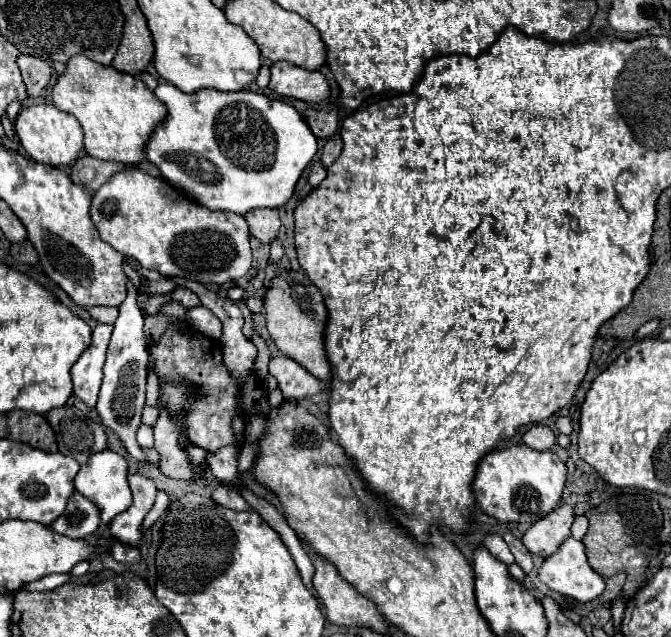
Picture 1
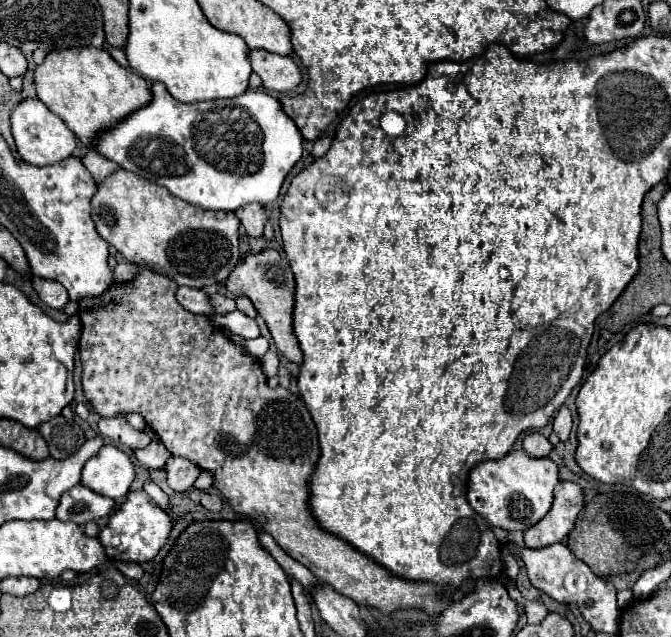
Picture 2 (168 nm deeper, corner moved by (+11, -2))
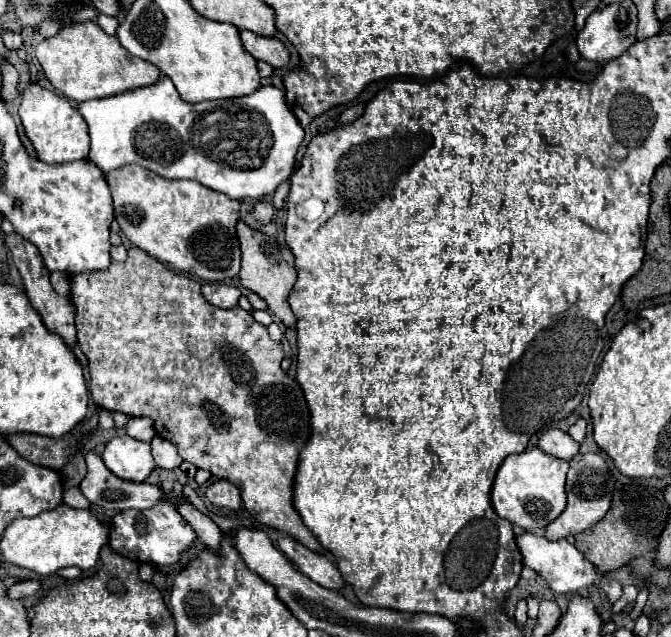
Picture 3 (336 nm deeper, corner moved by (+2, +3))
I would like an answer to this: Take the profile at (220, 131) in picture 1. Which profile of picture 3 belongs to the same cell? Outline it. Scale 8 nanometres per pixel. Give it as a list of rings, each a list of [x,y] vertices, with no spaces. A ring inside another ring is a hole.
[[[161,76],[157,82],[159,84],[141,90],[129,90],[117,96],[77,104],[77,110],[89,126],[89,160],[97,164],[103,174],[127,164],[139,164],[169,180],[197,180],[203,186],[223,192],[235,200],[273,194],[275,188],[291,176],[297,162],[297,150],[305,138],[305,132],[295,114],[289,110],[283,90],[275,86],[261,86],[257,92],[233,100],[185,104],[181,96],[177,96],[177,90],[167,76]]]

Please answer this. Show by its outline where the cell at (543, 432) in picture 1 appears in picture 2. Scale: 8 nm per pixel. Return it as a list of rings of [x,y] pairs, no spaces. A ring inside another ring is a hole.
[[[528,433],[522,441],[522,449],[530,455],[530,457],[546,457],[552,449],[550,441],[542,435],[542,433]]]

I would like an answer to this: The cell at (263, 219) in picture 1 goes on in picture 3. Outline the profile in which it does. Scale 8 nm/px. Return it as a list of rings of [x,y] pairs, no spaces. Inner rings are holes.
[[[259,200],[257,204],[255,204],[255,218],[261,222],[261,224],[267,224],[267,222],[271,222],[271,218],[273,218],[273,214],[275,214],[275,208],[271,206],[271,202],[267,202],[267,200]]]

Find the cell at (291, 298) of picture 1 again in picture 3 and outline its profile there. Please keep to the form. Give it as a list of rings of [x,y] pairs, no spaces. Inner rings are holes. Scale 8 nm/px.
[[[237,220],[237,236],[239,236],[239,248],[241,248],[241,256],[243,256],[243,262],[241,262],[241,272],[239,272],[239,278],[241,278],[241,284],[245,288],[249,288],[251,292],[259,294],[269,310],[287,326],[295,326],[295,316],[289,308],[289,302],[287,302],[287,296],[295,284],[295,278],[297,278],[297,272],[295,272],[295,264],[293,264],[293,254],[287,246],[281,246],[277,244],[277,238],[273,236],[267,236],[259,230],[253,230],[251,226],[247,226],[243,220]]]

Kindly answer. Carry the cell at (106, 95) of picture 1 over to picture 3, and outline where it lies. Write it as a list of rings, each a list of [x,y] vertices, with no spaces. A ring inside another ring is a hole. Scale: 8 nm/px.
[[[97,22],[71,24],[69,28],[61,28],[55,36],[41,40],[35,54],[53,88],[73,102],[107,98],[133,88],[151,86],[161,76],[161,72],[157,72],[157,66],[129,56],[129,52],[121,48],[119,40],[107,34]]]

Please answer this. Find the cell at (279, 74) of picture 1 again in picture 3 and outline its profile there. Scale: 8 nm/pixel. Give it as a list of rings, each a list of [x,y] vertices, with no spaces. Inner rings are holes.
[[[239,30],[239,38],[243,48],[253,54],[255,60],[263,60],[273,68],[283,68],[289,62],[289,52],[277,38],[259,36],[249,30]]]

